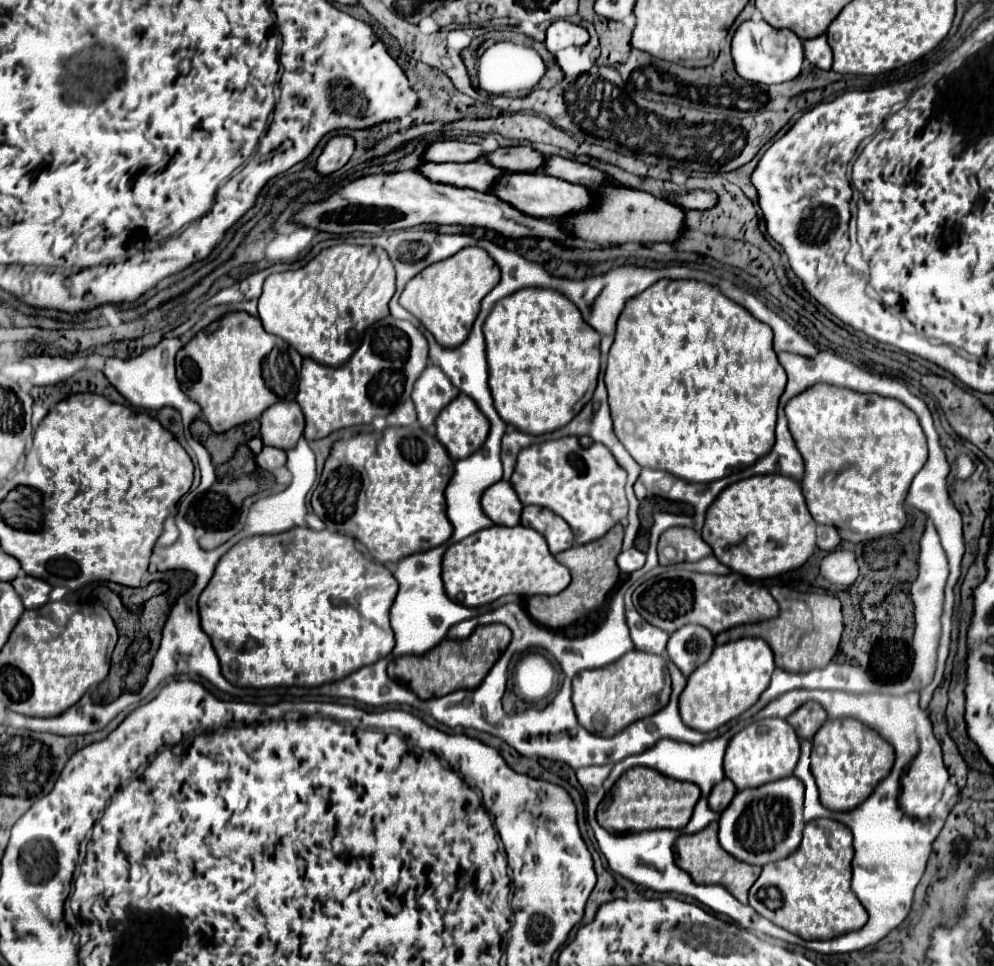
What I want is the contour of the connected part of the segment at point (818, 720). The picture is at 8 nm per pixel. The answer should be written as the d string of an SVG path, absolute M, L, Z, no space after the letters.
M806 702L796 712L792 712L786 718L786 722L790 722L794 726L794 730L798 732L800 738L810 740L818 732L818 728L824 724L826 718L828 718L826 710L818 702Z

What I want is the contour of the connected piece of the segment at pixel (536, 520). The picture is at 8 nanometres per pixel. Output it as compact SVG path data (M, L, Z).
M524 506L520 524L540 532L546 538L552 554L564 552L566 548L572 546L570 526L560 516L556 516L552 510L546 510L540 506Z

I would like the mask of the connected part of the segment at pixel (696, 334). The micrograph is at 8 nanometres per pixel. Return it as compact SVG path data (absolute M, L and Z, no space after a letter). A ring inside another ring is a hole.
M662 278L658 280L658 284L652 284L646 292L626 302L626 308L622 310L622 316L618 318L618 330L614 336L614 344L608 354L604 382L608 388L608 404L610 404L610 414L614 422L614 434L624 444L628 454L642 468L666 470L686 482L714 482L740 468L754 464L758 458L768 454L770 448L774 446L776 408L778 408L778 398L782 396L784 386L786 386L786 372L776 358L776 352L773 350L773 332L771 328L768 328L768 324L762 324L760 320L750 316L746 308L742 308L740 304L734 304L712 284L698 282L698 280Z

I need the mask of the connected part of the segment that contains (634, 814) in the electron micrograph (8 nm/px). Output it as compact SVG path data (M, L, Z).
M636 766L622 774L612 790L604 796L604 802L598 806L596 818L604 830L610 830L610 834L628 834L658 828L682 830L688 824L698 798L700 788L696 784L666 778L652 768Z

